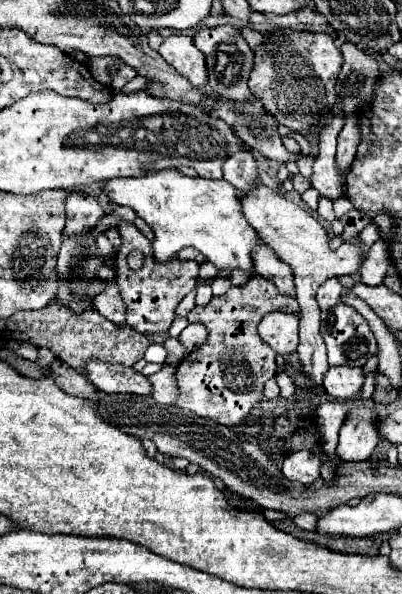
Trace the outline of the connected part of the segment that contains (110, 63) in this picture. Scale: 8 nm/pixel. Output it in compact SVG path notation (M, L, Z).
M101 56L101 58L91 58L91 74L97 82L103 86L111 88L113 92L119 92L129 80L137 76L129 64L117 60L115 56Z

